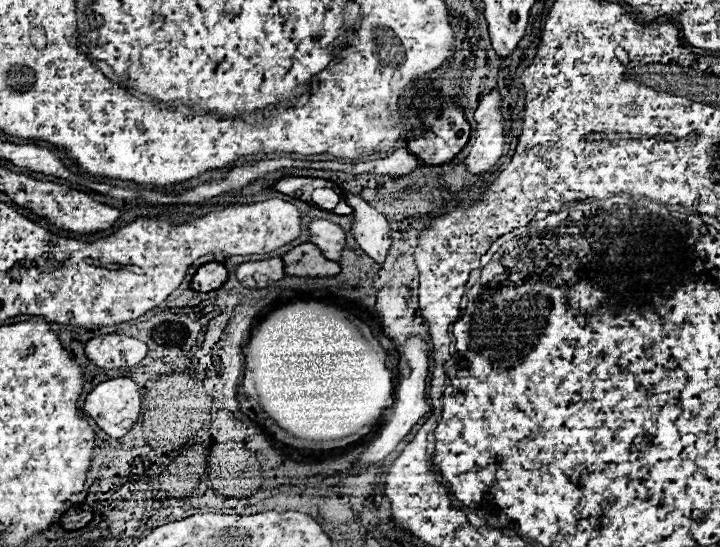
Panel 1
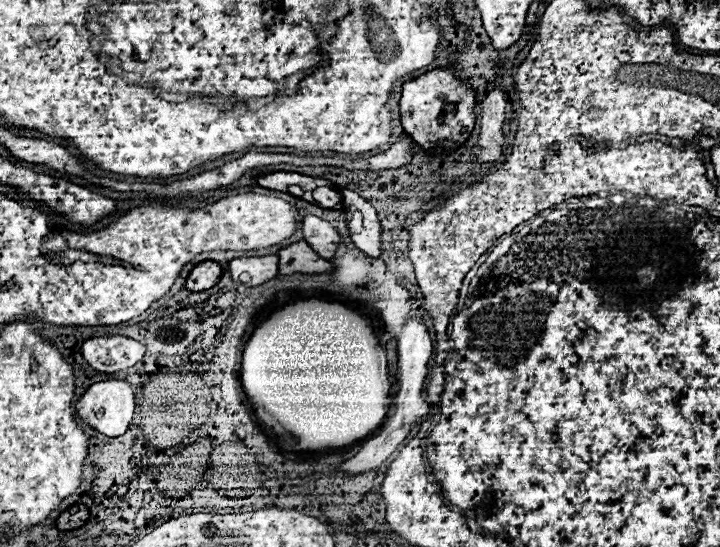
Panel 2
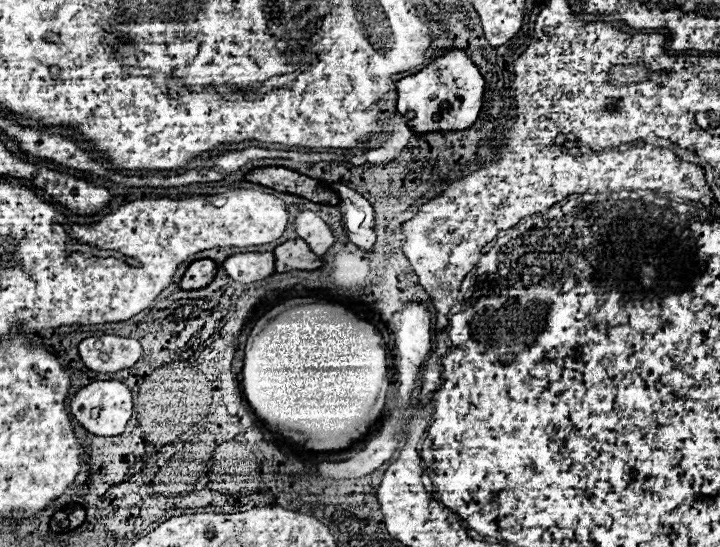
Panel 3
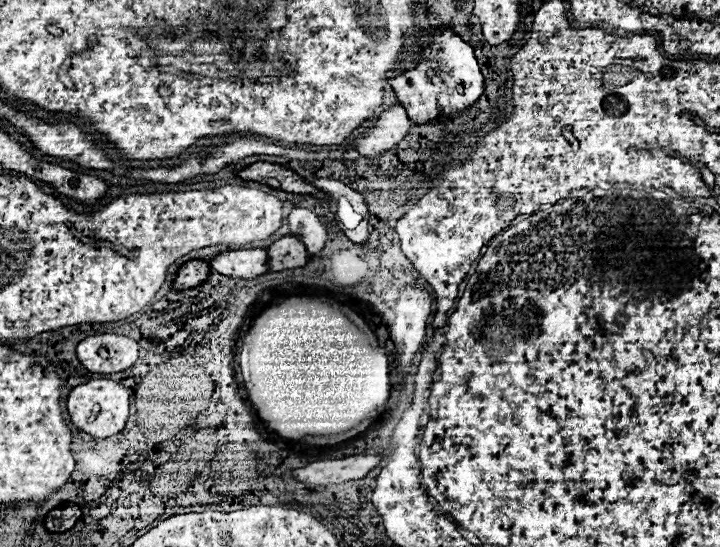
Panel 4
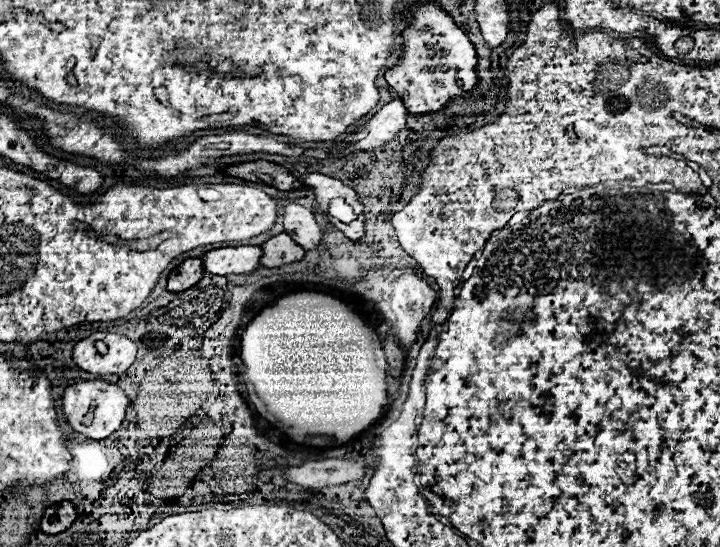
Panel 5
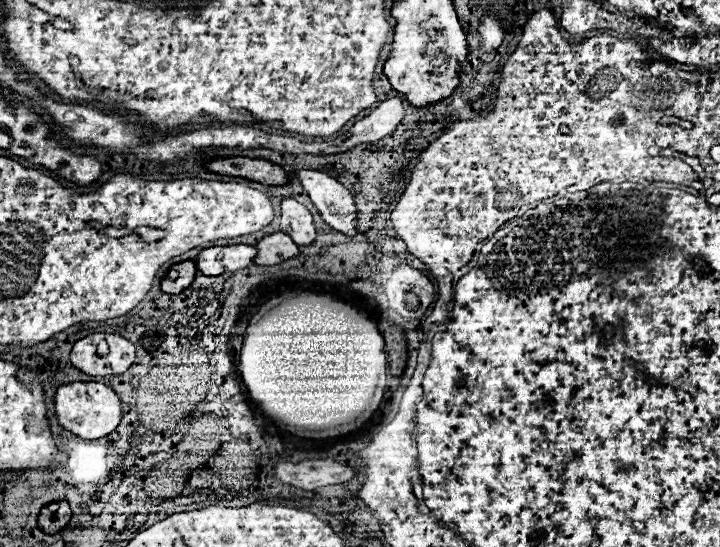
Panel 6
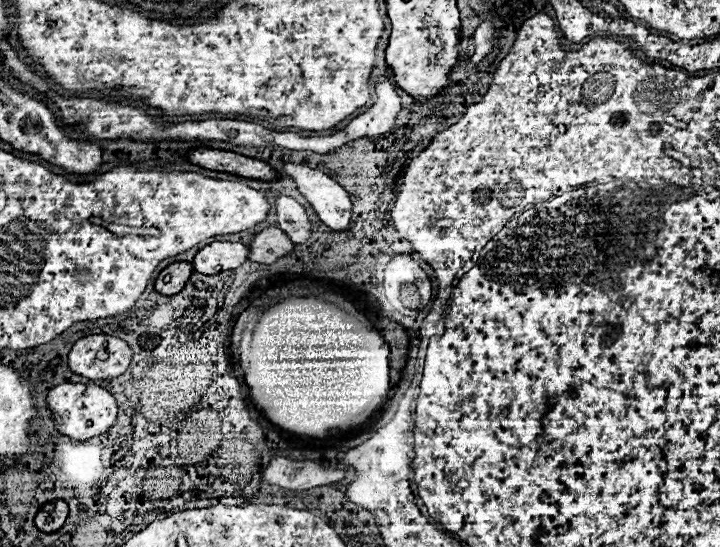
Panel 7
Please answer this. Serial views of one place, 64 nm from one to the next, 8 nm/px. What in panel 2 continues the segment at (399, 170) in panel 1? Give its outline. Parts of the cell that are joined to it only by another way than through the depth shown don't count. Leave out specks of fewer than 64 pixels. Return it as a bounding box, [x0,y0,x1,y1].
[368,134,412,172]

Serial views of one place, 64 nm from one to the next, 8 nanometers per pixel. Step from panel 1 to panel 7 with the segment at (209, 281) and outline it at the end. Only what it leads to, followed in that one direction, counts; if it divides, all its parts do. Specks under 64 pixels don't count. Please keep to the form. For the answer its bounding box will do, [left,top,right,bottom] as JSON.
[154,262,194,296]

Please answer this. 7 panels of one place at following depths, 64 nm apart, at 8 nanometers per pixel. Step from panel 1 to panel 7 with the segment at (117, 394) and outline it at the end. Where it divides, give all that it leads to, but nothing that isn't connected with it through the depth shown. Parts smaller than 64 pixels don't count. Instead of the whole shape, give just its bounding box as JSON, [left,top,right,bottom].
[48,384,118,440]

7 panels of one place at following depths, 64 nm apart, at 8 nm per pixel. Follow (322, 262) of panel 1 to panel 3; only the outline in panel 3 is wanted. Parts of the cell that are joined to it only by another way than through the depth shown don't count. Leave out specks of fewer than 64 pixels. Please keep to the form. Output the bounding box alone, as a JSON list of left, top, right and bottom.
[274,240,322,272]

